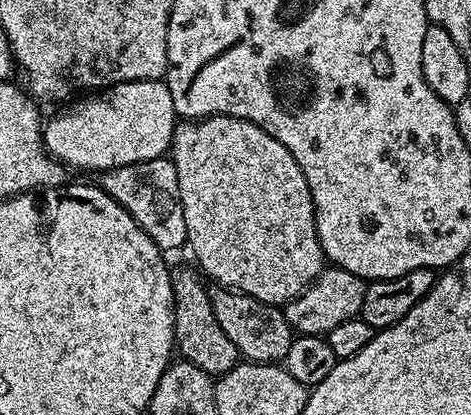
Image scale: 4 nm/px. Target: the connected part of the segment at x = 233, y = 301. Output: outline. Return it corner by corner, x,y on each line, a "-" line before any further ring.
222,286
212,287
210,294
213,315
217,317
221,330
225,330
229,342
237,346
244,361
260,364
286,361
293,339
293,329
289,326
282,307
263,304
249,294

